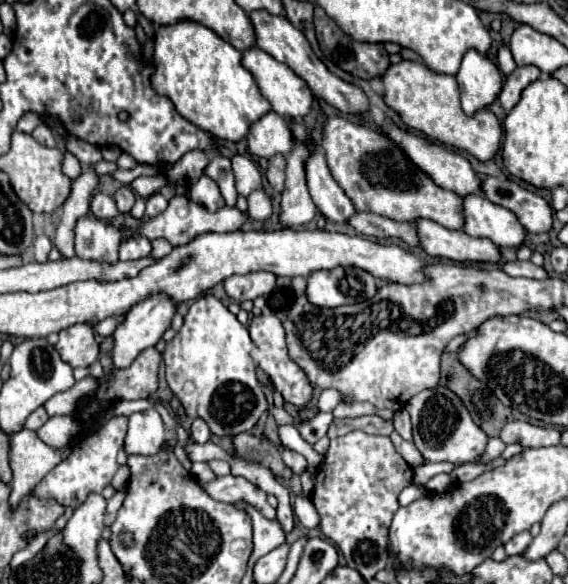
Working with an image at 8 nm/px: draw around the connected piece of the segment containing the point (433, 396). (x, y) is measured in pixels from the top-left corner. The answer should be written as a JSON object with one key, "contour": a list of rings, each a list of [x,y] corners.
{"contour":[[[437,386],[431,390],[419,392],[411,402],[407,402],[407,412],[413,420],[413,438],[417,450],[423,454],[429,462],[451,462],[451,464],[463,464],[473,462],[479,458],[487,444],[487,434],[471,420],[467,408],[459,400],[457,394],[451,390]]]}

